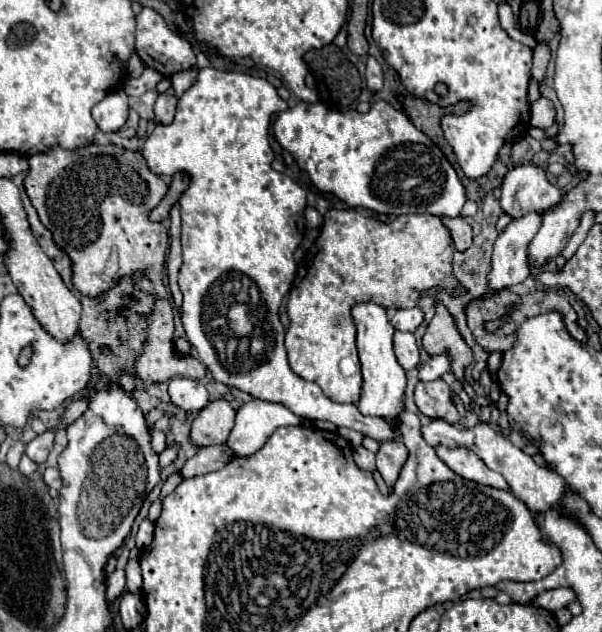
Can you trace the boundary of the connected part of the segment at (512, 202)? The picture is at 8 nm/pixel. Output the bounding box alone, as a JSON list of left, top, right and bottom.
[501,163,561,219]

